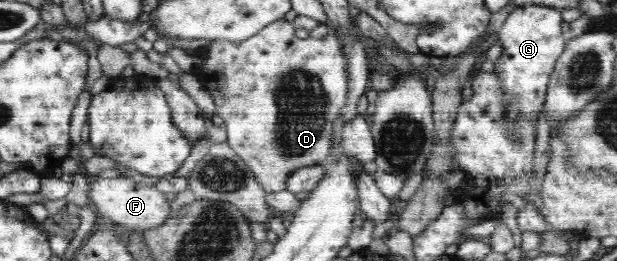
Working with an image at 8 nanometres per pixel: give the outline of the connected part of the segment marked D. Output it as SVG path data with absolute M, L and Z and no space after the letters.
M277 20L269 26L257 31L253 36L247 37L235 43L235 41L213 39L209 44L209 48L201 54L203 66L199 72L195 72L195 76L203 83L203 86L211 93L215 103L213 118L223 125L227 131L227 143L239 155L253 174L261 187L267 193L278 193L285 189L285 180L288 180L289 174L295 172L298 168L305 166L326 164L330 161L331 146L333 146L333 122L339 118L340 112L346 103L348 91L348 75L346 74L346 56L342 52L341 40L336 36L336 32L329 30L323 38L308 37L305 39L297 38L295 35L296 28L287 20Z

